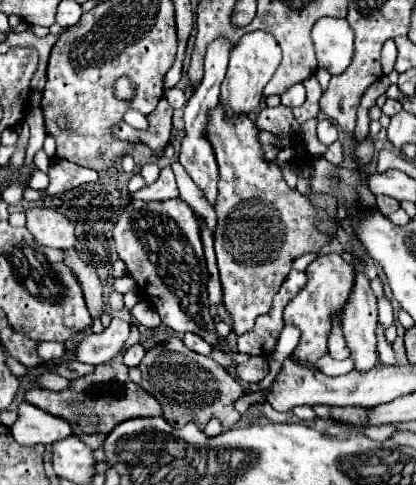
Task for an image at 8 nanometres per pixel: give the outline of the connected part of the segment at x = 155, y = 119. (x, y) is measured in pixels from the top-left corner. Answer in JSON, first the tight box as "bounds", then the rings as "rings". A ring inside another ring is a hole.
{"bounds":[114,95,172,151],"rings":[[[164,95],[156,111],[148,115],[148,129],[134,129],[122,121],[118,123],[118,127],[114,127],[114,137],[132,143],[144,143],[152,151],[162,151],[168,145],[170,131],[172,131],[172,107]]]}

